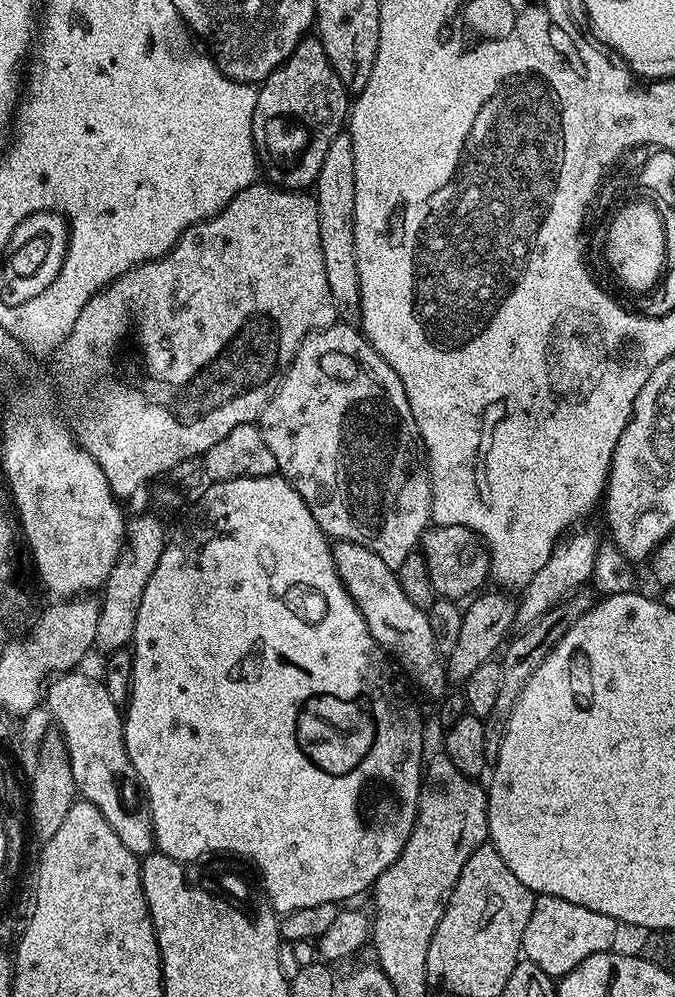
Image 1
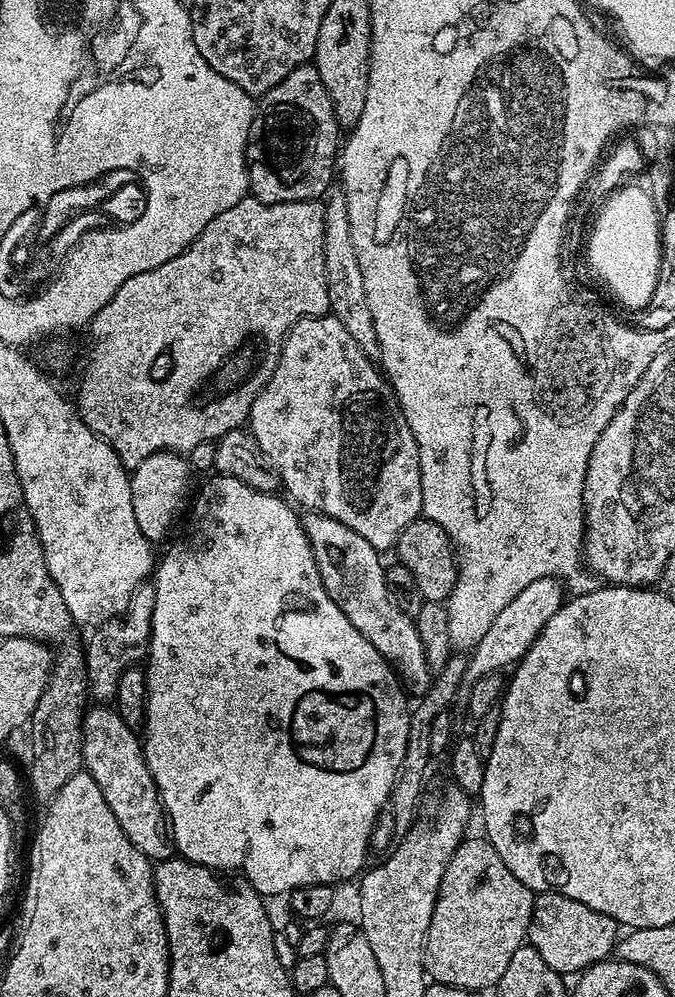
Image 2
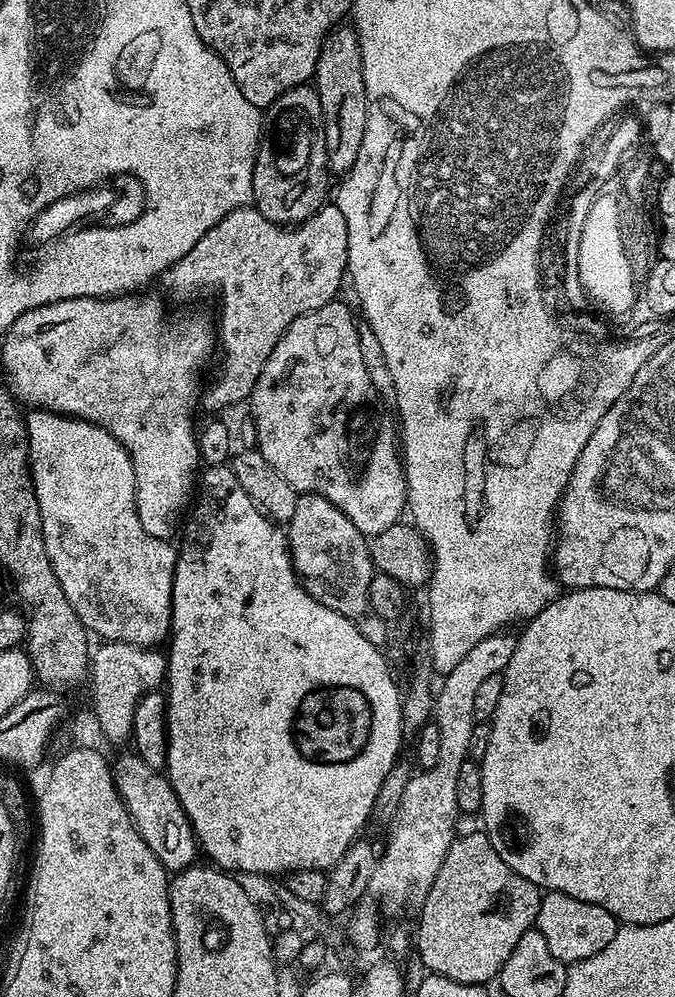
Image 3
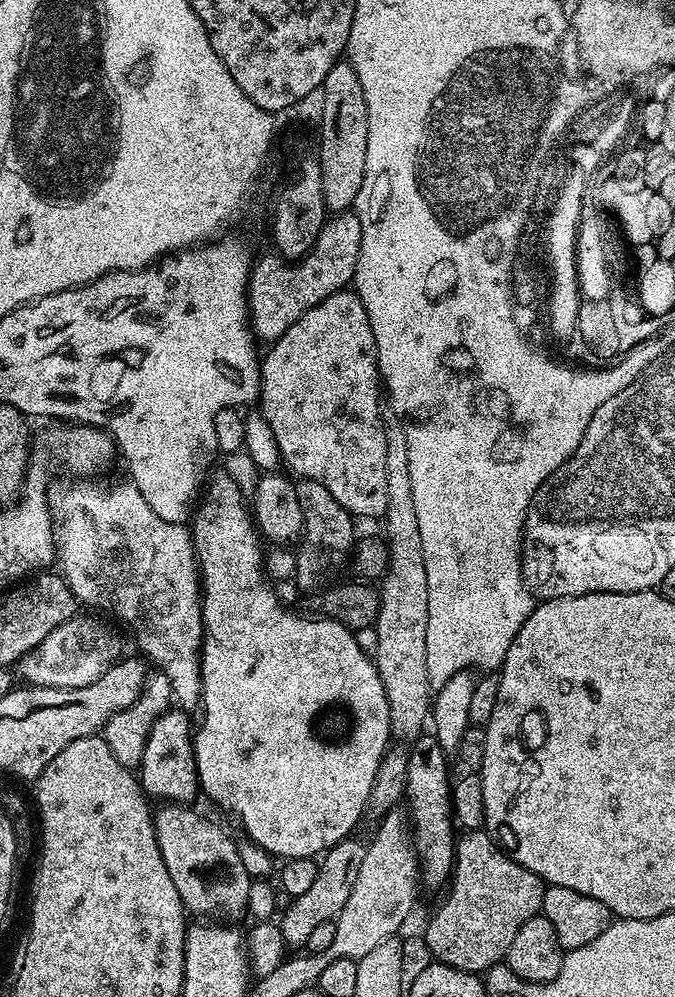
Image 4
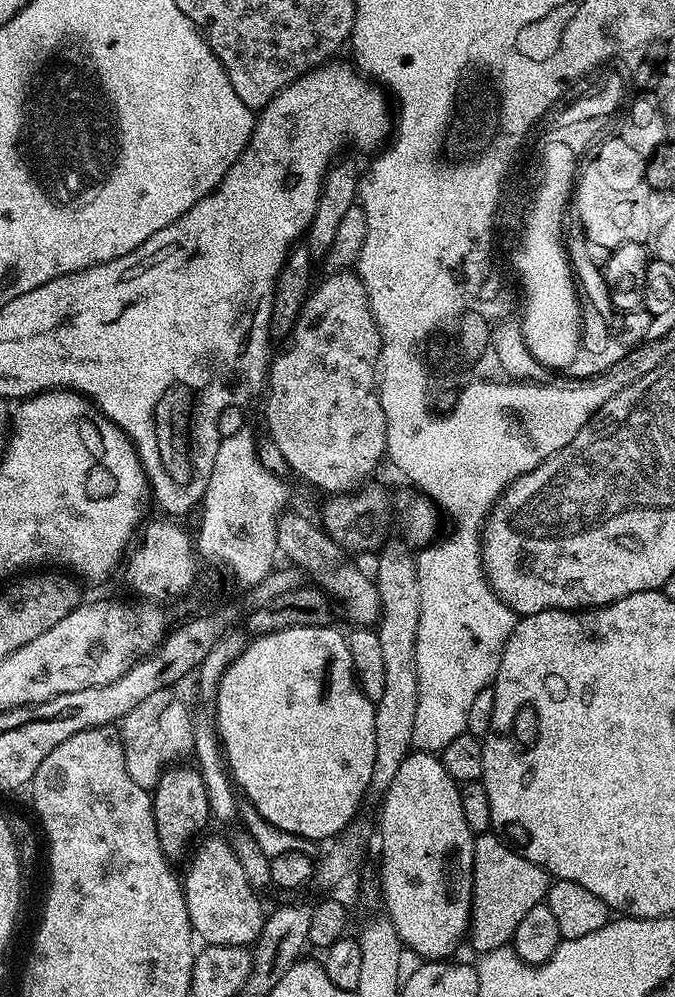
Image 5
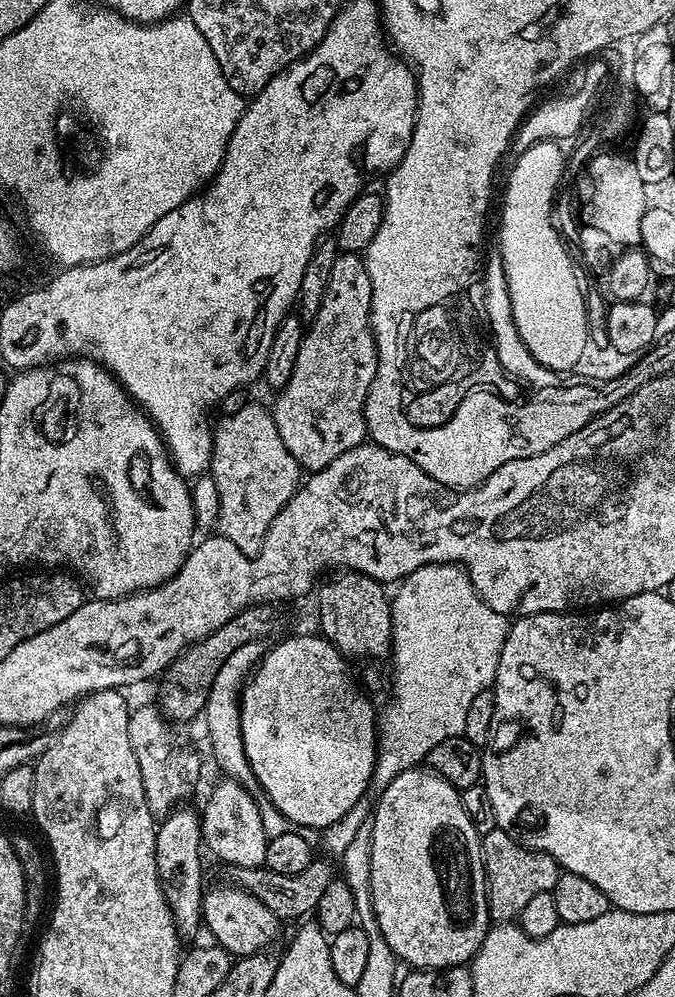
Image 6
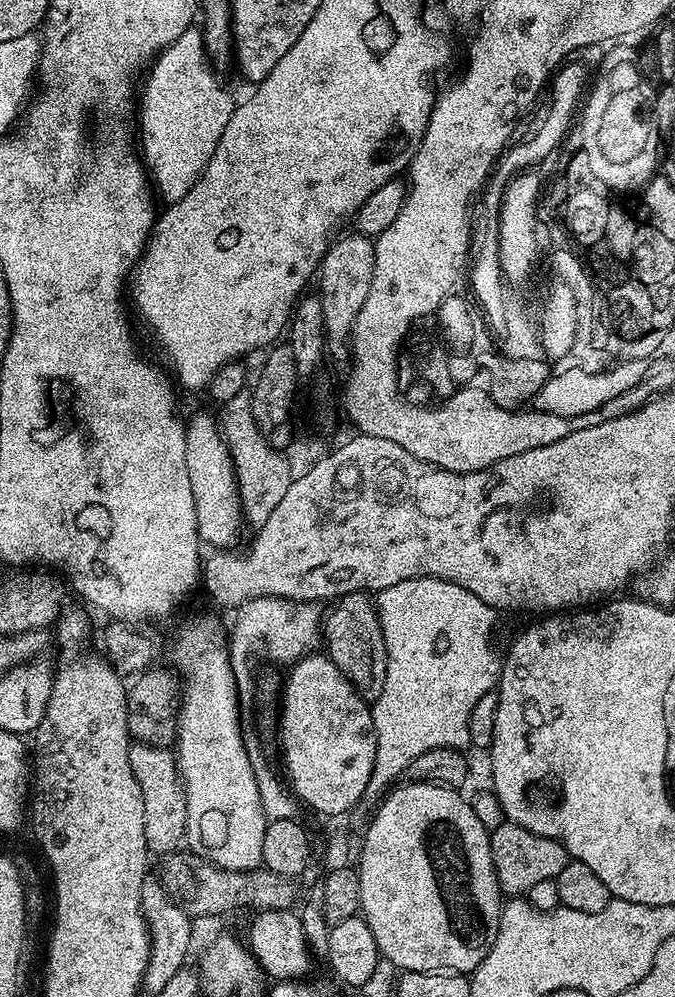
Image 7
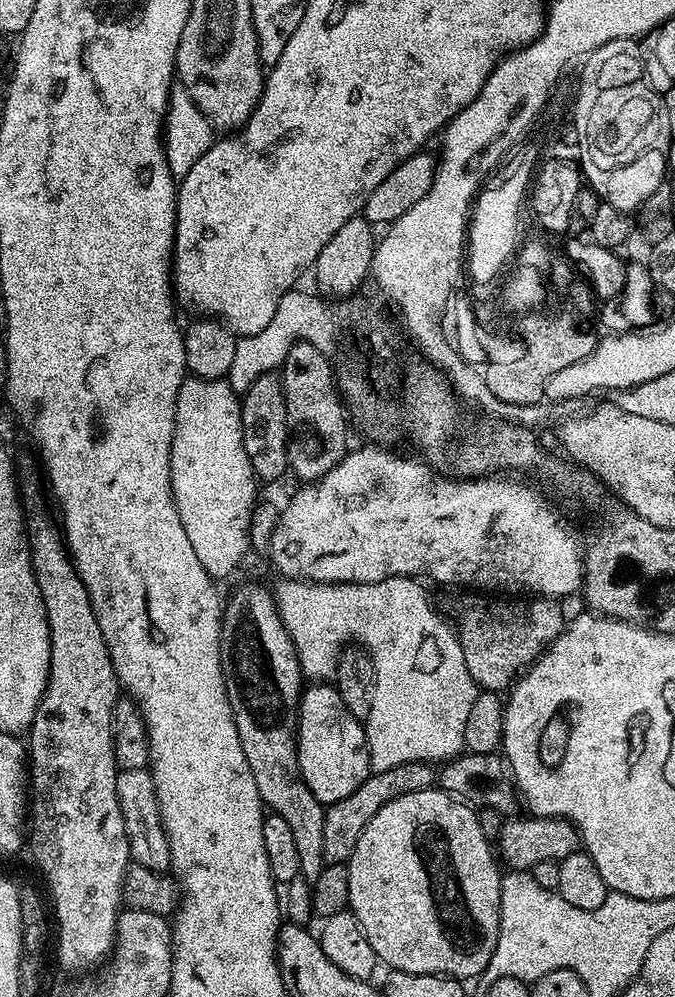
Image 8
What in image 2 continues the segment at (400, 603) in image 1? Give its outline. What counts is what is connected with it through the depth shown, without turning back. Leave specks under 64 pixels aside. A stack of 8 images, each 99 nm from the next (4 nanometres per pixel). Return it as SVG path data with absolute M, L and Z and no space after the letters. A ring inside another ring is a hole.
M320 512L305 513L301 524L314 550L315 564L329 601L342 610L354 628L393 665L393 671L401 680L401 687L411 697L423 696L428 692L434 674L428 665L415 619L406 615L389 594L385 582L386 566L380 558L379 549L350 527Z

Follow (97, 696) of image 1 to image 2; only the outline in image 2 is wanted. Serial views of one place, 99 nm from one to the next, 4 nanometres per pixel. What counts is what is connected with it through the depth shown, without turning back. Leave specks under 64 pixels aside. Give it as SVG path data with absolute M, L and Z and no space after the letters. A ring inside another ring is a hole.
M92 706L84 713L84 737L82 738L83 771L98 782L106 806L114 810L122 834L134 842L148 859L159 862L173 855L174 845L170 839L170 825L160 802L160 792L144 761L144 746L137 729L126 726L112 706Z

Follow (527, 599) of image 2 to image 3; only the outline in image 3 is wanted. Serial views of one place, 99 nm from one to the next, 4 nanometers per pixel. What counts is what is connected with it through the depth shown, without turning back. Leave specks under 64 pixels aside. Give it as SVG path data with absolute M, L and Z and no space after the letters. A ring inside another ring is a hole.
M507 631L496 632L490 638L482 638L474 650L469 650L466 658L454 666L454 670L443 673L441 682L434 692L434 723L438 726L438 762L434 766L417 771L406 784L406 791L402 794L402 802L398 806L394 823L391 825L392 833L388 836L388 845L384 852L379 853L374 874L370 874L367 895L373 896L383 908L392 912L407 906L411 900L415 902L423 901L424 896L430 890L434 878L438 878L438 870L442 867L442 858L446 858L446 850L456 840L458 829L456 829L456 819L462 816L458 806L457 787L458 773L462 766L469 760L470 734L478 722L474 714L474 697L479 690L482 681L490 678L493 674L501 674L510 662L510 654L514 654L516 636Z

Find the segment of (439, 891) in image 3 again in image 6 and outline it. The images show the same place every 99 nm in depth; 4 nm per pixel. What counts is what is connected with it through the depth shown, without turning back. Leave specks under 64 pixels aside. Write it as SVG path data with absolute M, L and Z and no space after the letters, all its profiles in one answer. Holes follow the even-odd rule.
M501 828L490 830L480 841L484 855L484 877L488 883L488 915L496 922L515 921L530 898L543 892L552 892L562 871L550 854L539 852L510 838Z

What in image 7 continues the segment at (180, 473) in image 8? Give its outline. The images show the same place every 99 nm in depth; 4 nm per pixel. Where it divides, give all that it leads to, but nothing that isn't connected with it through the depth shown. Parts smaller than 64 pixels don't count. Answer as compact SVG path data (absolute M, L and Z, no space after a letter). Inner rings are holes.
M196 416L186 424L186 466L190 474L190 490L194 492L194 514L198 520L198 534L212 550L233 547L242 527L239 486L230 450L220 430L219 423L208 416Z

